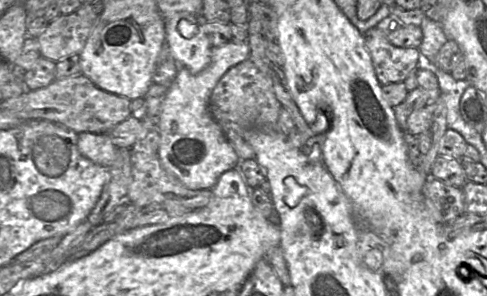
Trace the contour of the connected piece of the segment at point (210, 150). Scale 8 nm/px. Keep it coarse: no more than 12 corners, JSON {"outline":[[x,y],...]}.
{"outline":[[247,41],[181,67],[162,98],[158,157],[191,190],[239,166],[211,95]]}

